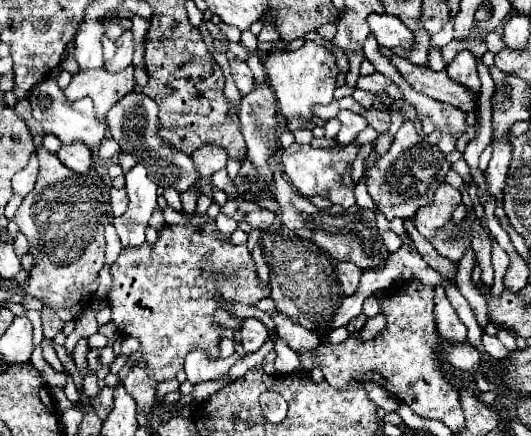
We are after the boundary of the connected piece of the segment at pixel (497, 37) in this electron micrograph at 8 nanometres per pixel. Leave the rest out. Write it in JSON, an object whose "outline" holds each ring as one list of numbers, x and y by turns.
{"outline":[[496,32,488,34,485,37,485,42,487,44,488,50,494,54,498,54,505,46,503,36]]}

